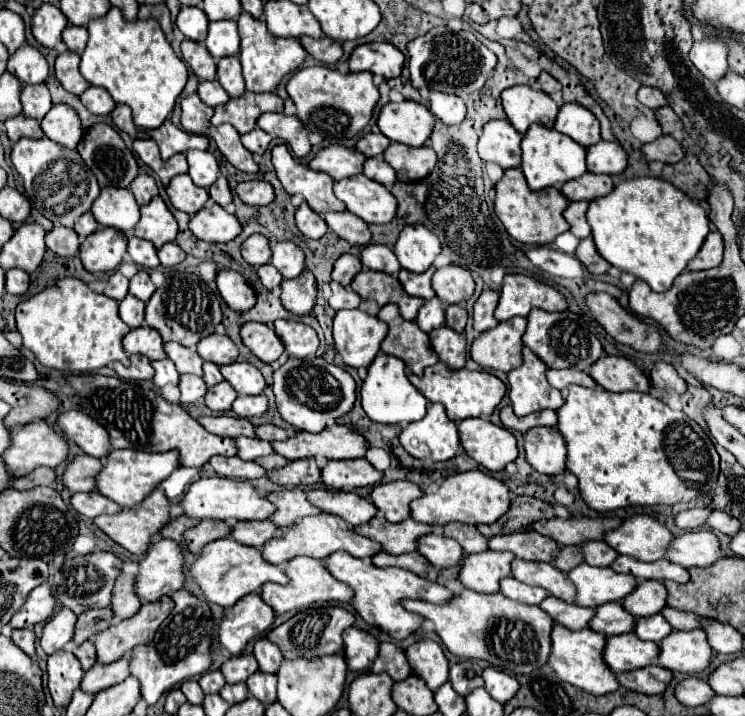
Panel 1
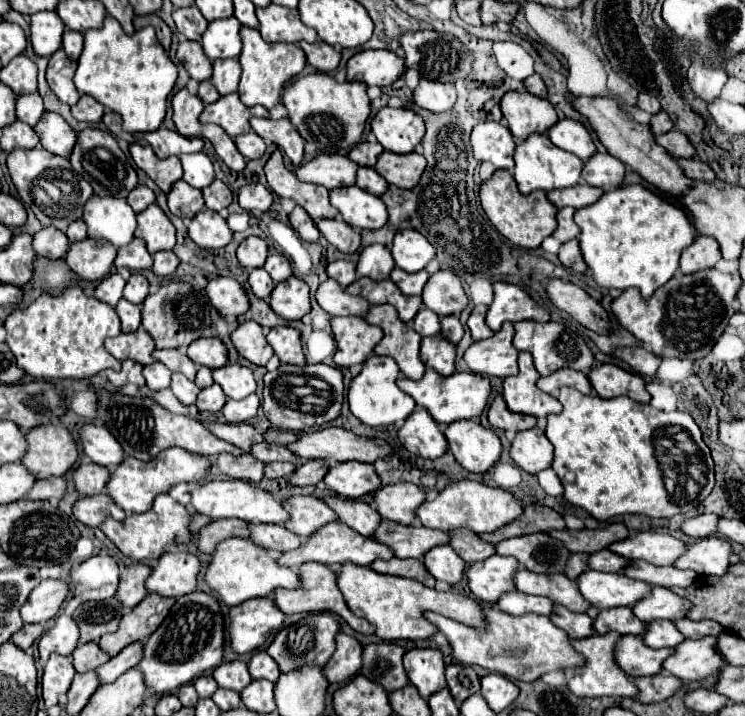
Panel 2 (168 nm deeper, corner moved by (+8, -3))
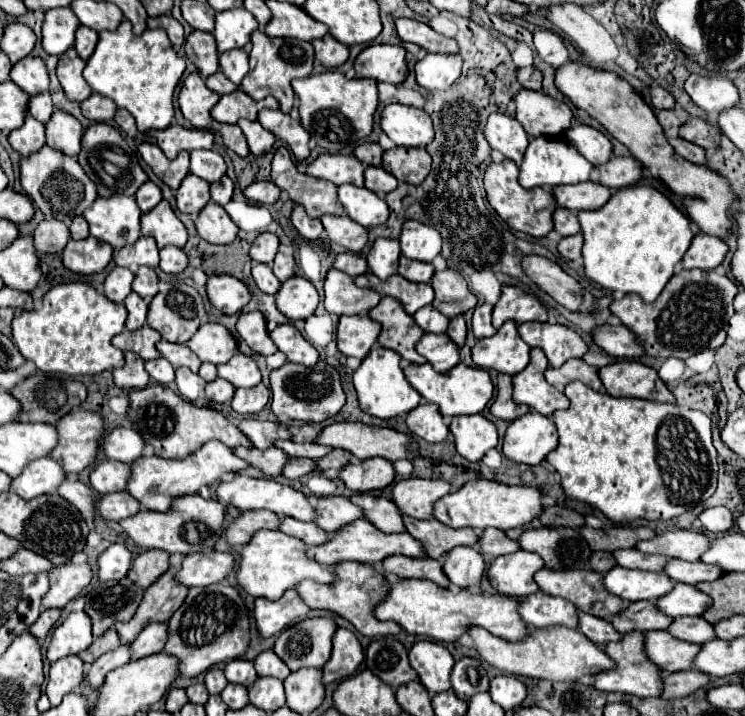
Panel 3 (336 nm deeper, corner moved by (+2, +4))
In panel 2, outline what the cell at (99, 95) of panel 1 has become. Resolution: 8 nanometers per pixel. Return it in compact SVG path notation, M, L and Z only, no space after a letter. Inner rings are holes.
M83 94L81 100L71 108L71 112L81 122L99 122L105 114L105 106L101 106L95 98Z

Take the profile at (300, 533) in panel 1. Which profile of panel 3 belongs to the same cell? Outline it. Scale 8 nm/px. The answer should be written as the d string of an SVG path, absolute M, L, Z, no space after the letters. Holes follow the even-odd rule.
M355 519L355 523L349 523L335 531L329 539L329 543L321 543L315 547L307 549L307 557L315 559L321 565L335 565L339 561L359 561L359 563L369 563L369 561L383 561L389 555L407 555L407 557L425 557L425 551L417 539L413 539L409 533L381 533L377 531L367 519Z

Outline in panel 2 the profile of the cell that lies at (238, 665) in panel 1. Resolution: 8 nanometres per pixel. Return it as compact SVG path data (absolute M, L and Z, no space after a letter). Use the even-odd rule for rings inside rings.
M225 662L213 670L213 678L221 688L229 688L235 692L241 692L249 682L249 670L245 662Z

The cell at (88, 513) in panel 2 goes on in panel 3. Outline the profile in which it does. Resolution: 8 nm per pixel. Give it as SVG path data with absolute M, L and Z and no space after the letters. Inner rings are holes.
M127 491L101 495L97 501L97 511L107 521L119 521L123 517L135 515L139 509L141 509L141 505Z

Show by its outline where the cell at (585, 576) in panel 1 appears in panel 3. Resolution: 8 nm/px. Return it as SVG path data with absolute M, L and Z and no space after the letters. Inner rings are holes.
M615 567L603 575L603 585L611 595L621 597L623 601L649 601L659 599L673 589L673 581L665 573L639 571L639 569L623 569Z

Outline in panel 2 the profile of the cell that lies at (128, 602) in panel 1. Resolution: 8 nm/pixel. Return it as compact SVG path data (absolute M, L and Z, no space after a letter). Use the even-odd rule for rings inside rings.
M135 562L131 566L125 566L125 570L121 572L121 582L119 582L119 590L117 590L117 598L125 608L133 608L137 606L145 596L147 596L147 588L145 588L145 580L151 574L151 566Z

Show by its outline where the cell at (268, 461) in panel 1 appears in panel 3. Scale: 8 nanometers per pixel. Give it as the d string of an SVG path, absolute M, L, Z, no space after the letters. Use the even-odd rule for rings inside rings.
M289 459L287 465L283 467L283 477L287 479L297 479L297 477L303 477L311 471L317 471L317 465L313 459Z

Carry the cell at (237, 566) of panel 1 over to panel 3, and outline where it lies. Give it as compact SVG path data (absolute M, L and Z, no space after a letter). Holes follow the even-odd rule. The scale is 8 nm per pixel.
M257 531L247 545L239 549L239 565L237 565L237 583L253 597L265 597L277 601L283 591L293 589L297 583L313 579L317 583L331 583L335 575L329 567L319 565L317 561L305 555L305 545L281 531Z

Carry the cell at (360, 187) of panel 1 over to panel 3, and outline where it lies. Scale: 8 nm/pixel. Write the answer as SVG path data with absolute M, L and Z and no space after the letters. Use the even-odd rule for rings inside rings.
M341 185L339 187L339 201L343 203L347 215L363 227L383 225L389 217L387 203L367 187L355 185Z

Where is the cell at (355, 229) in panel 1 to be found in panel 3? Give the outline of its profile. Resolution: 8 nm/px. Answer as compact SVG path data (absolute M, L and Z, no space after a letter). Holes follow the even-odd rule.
M325 215L321 217L321 223L331 241L347 247L353 253L359 253L367 243L367 229L359 227L359 223L353 219L347 219L347 215Z

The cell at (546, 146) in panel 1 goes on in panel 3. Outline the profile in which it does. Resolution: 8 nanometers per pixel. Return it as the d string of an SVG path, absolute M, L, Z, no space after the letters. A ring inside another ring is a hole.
M533 137L529 139L529 147L523 155L521 163L521 173L519 173L519 183L525 189L533 187L555 187L555 185L565 185L565 183L581 183L589 179L593 165L575 151L567 141L561 139L549 139L549 137Z

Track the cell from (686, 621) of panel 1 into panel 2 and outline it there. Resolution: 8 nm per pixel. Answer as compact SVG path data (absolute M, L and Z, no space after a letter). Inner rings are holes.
M689 618L677 620L675 626L681 630L681 634L685 634L687 638L703 638L703 636L719 636L721 632L725 632L725 628L719 622L713 620L701 620L701 622L693 622Z

